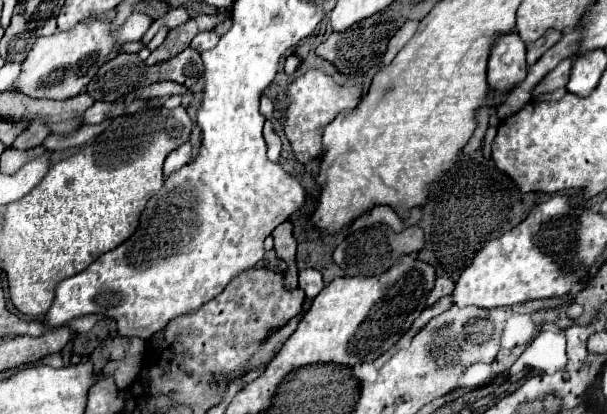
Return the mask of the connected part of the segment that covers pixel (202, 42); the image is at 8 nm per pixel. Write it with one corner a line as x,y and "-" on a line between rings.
208,30
208,32
200,32
200,34
196,34
190,46
194,46
198,52
204,52
204,50
214,48
216,42
218,42
218,34
216,34
214,30

